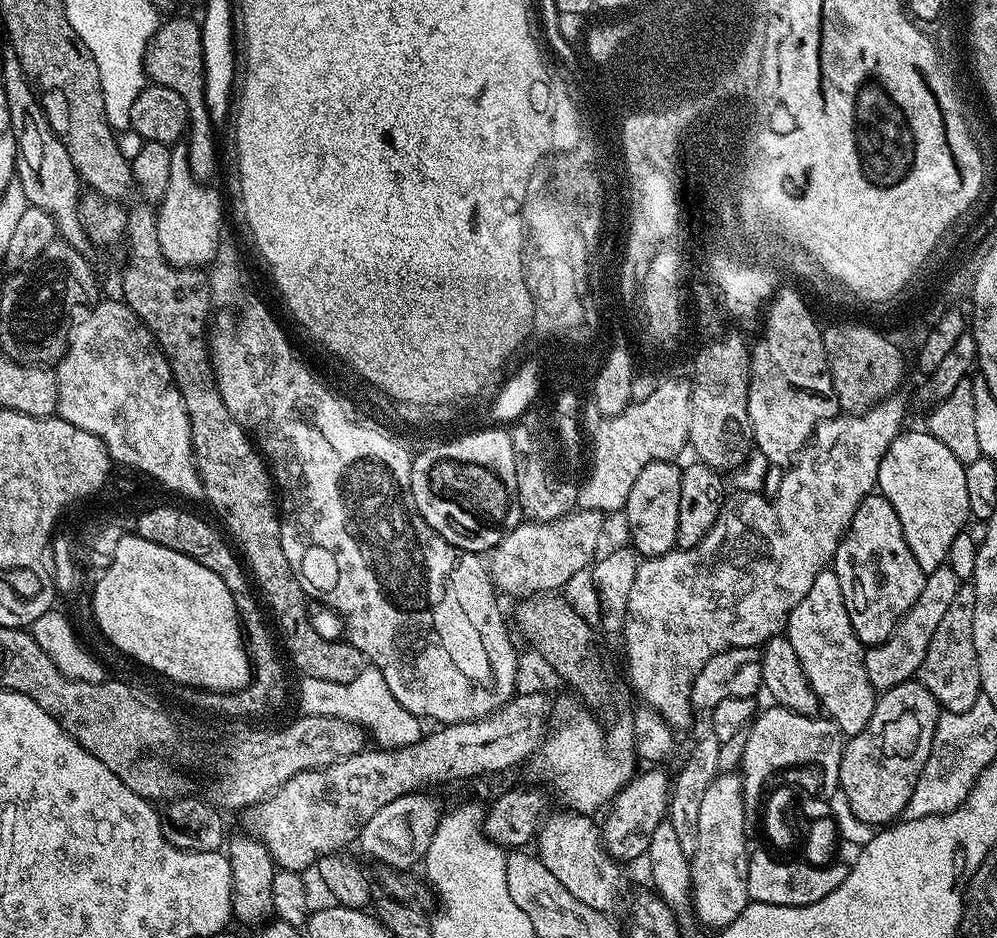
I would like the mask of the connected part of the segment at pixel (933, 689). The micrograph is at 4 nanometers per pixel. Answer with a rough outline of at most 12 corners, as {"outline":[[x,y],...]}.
{"outline":[[957,587],[918,679],[944,712],[981,699],[974,590]]}

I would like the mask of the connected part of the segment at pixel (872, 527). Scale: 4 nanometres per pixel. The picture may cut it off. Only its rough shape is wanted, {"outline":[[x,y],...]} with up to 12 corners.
{"outline":[[867,496],[834,570],[861,644],[886,642],[926,573],[885,496]]}

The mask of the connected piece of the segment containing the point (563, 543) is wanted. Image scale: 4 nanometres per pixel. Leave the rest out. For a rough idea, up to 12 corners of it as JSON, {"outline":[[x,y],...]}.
{"outline":[[605,515],[521,521],[488,554],[518,600],[563,589],[593,563]]}

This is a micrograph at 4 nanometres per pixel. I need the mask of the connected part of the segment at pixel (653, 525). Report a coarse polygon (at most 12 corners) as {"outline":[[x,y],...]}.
{"outline":[[651,460],[622,509],[637,557],[676,548],[682,468]]}

